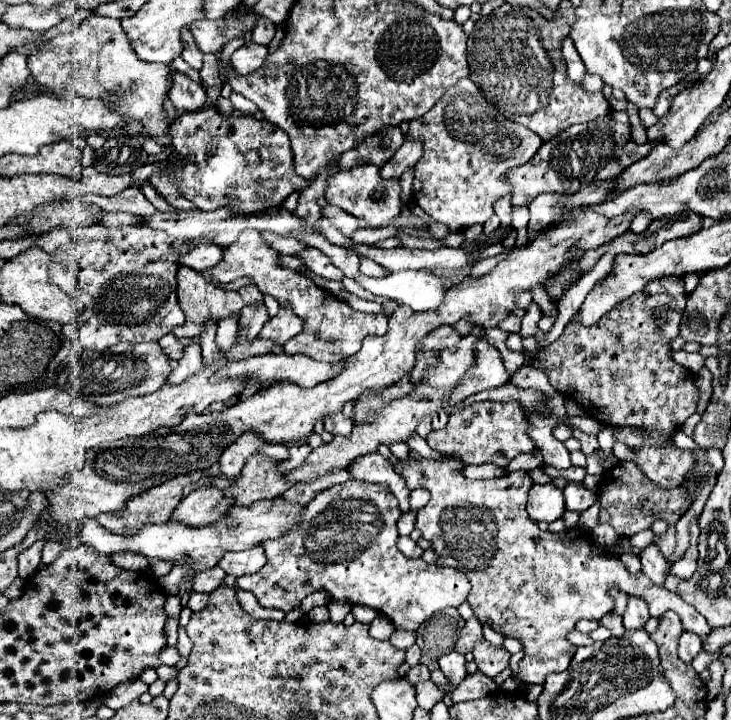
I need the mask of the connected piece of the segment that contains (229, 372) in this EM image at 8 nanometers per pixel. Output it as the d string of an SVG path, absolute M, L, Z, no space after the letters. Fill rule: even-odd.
M265 354L265 356L253 356L253 358L247 358L247 360L241 360L241 362L233 362L229 366L225 366L219 374L221 376L229 376L229 378L239 378L239 376L249 376L249 378L255 378L259 382L271 382L273 380L291 380L295 382L297 386L315 386L319 382L327 382L331 380L339 370L343 370L345 366L345 360L339 360L339 362L319 362L315 358L307 358L303 354Z

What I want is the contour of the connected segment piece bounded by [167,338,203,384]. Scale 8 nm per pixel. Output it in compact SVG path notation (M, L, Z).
M193 338L191 344L185 346L183 350L183 358L179 358L179 366L169 374L169 382L171 384L179 384L183 382L187 376L195 374L201 368L201 346L199 346L199 338Z

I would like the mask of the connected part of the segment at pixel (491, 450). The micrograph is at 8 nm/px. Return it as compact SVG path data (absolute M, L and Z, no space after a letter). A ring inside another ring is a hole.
M477 402L449 416L443 430L431 430L427 444L441 454L457 454L465 464L493 462L505 468L519 452L533 452L533 440L527 436L527 418L517 402Z

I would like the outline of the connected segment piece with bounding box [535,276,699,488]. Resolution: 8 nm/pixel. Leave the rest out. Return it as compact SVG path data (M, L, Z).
M667 276L667 278L655 278L655 280L651 280L643 290L639 290L639 294L633 294L631 298L625 298L623 302L619 302L619 306L613 306L613 310L609 310L607 312L607 316L603 316L595 326L589 326L589 328L585 328L585 326L581 326L581 324L575 324L575 322L571 322L571 324L567 324L567 328L565 328L565 332L553 342L553 344L549 344L547 348L543 348L541 352L539 352L539 362L541 362L541 366L535 366L535 368L543 368L543 372L547 374L547 378L549 378L549 384L557 390L557 392L561 392L561 394L567 394L567 396L571 396L571 398L575 398L575 402L583 408L583 412L585 414L589 414L589 416L595 416L595 420L597 422L601 422L601 424L611 424L611 426L631 426L631 428L637 428L637 430L641 430L643 432L644 437L644 446L639 449L633 448L636 453L634 458L634 462L636 465L644 472L644 474L651 480L651 482L655 482L655 484L659 484L659 486L663 486L663 488L675 488L675 486L681 486L683 484L683 480L685 480L685 474L691 470L691 466L695 464L695 456L693 456L693 452L691 450L681 450L681 448L675 448L673 444L671 444L671 436L683 426L683 422L695 412L695 406L697 406L697 398L699 398L699 392L697 392L697 388L695 388L695 380L693 380L693 372L689 372L687 368L683 368L683 366L679 366L679 364L675 364L673 362L673 358L671 358L671 346L669 346L669 342L673 340L673 338L677 338L679 336L679 322L681 322L681 316L683 316L683 310L685 310L685 290L683 290L683 278L679 278L679 276Z

